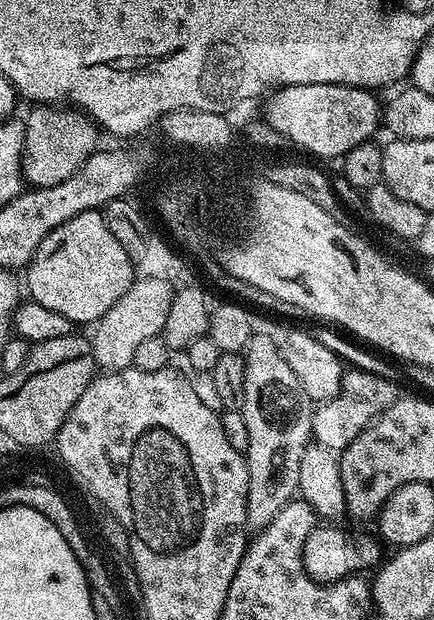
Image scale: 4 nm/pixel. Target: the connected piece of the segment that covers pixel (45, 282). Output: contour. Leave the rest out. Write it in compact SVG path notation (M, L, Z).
M103 211L83 212L70 218L70 222L62 222L58 230L42 238L38 250L32 256L32 263L26 269L29 292L27 295L47 309L62 314L62 317L70 320L73 325L91 325L100 320L102 314L106 314L106 310L110 310L110 306L114 306L114 302L122 298L122 294L126 294L134 279L132 268L133 260L128 257L126 250L122 250L122 246L118 246L114 234L110 234L110 226L106 226Z

